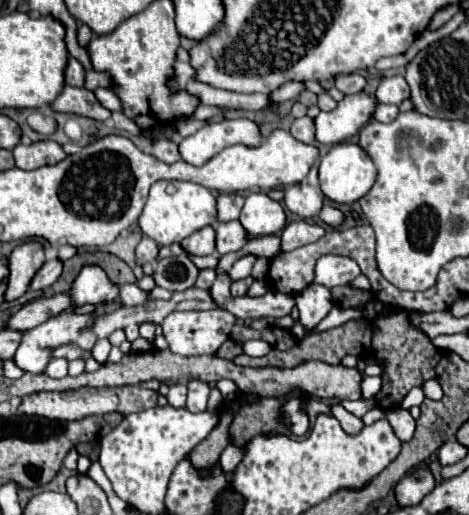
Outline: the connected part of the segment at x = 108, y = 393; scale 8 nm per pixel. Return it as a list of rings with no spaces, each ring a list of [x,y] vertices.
[[[122,385],[122,387],[102,387],[102,389],[92,389],[92,387],[80,387],[74,391],[38,391],[32,395],[22,397],[22,403],[18,407],[18,415],[40,415],[48,419],[58,419],[58,421],[76,421],[88,415],[104,415],[118,411],[122,415],[134,413],[134,411],[144,411],[150,407],[156,407],[158,393],[152,389],[144,389],[140,385]]]

